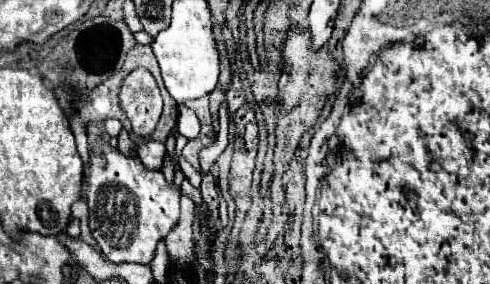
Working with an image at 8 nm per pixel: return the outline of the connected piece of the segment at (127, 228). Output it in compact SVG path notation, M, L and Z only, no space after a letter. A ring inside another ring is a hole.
M101 144L91 154L89 170L89 228L111 262L149 264L155 246L179 220L179 190L165 182L163 172L147 170L139 158L129 158Z

